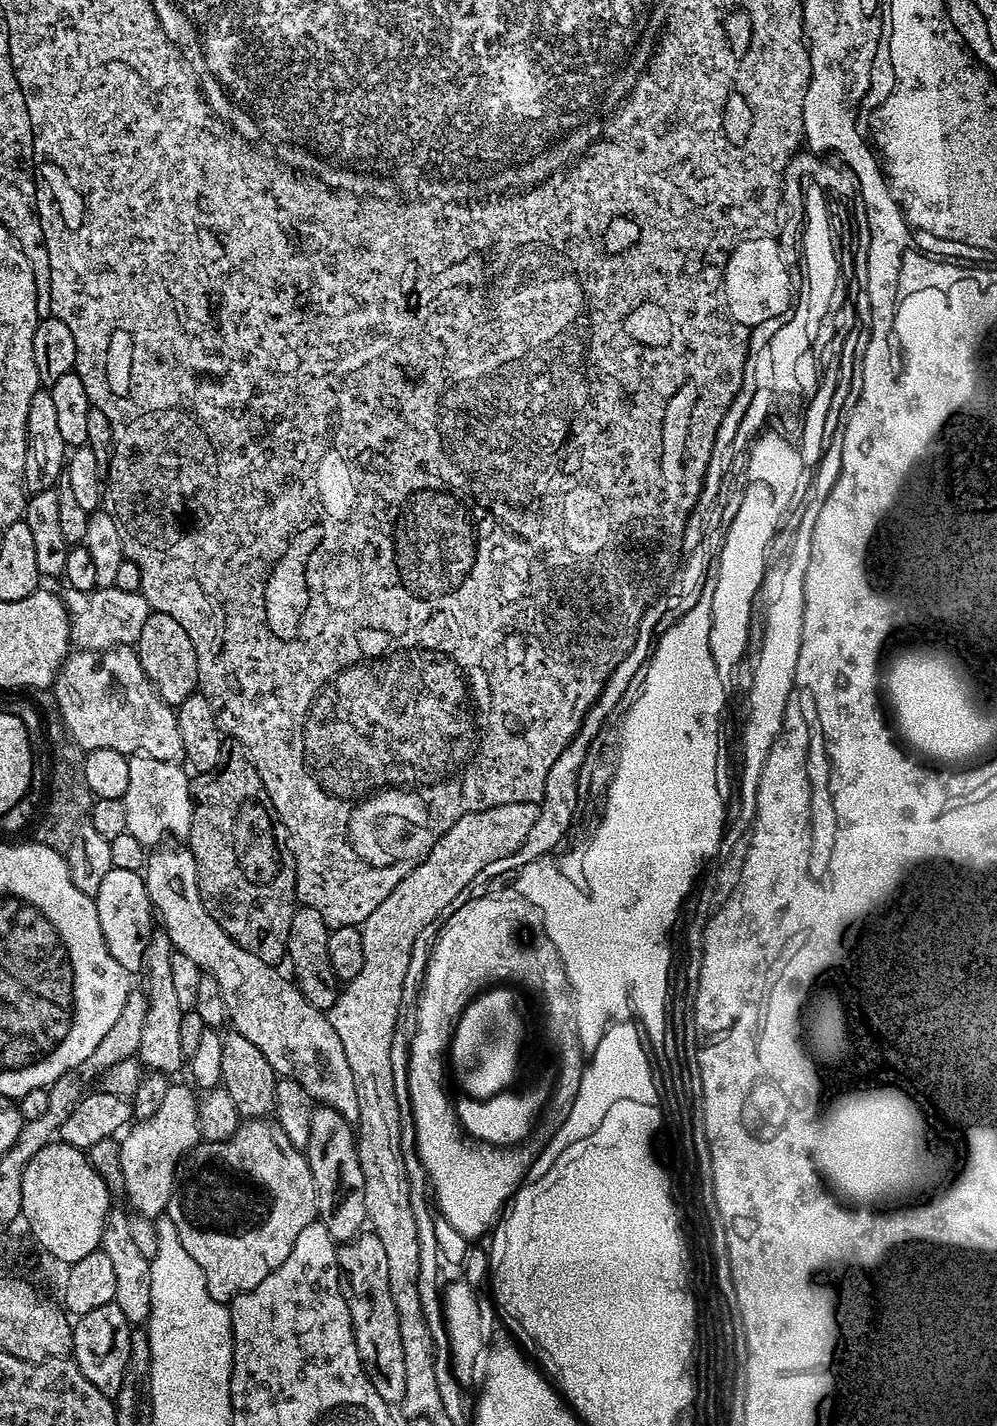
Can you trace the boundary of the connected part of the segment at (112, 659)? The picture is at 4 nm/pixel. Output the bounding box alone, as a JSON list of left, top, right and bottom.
[54,647,184,762]

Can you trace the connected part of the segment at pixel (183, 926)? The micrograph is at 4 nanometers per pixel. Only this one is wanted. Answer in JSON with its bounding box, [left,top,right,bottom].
[143,846,358,1122]

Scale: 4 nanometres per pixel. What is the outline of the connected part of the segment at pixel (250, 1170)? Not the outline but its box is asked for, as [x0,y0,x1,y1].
[166,1122,318,1302]

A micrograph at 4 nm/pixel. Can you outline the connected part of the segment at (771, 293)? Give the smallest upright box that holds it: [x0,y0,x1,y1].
[722,239,793,328]

